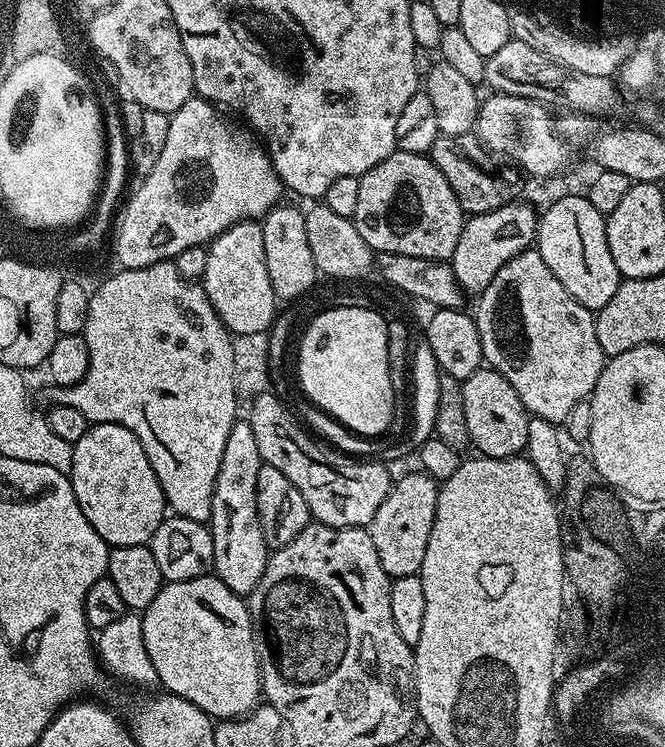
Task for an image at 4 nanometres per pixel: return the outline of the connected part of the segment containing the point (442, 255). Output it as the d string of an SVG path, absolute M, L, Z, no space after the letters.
M397 150L360 177L354 223L373 253L393 252L423 260L451 261L465 219L450 182L442 178L442 170L427 155Z

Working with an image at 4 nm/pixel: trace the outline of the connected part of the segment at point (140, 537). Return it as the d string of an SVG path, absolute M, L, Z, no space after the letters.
M92 424L82 438L73 444L74 462L70 479L72 489L78 498L78 506L82 514L86 514L86 522L98 530L98 534L113 548L118 546L138 546L148 544L160 523L166 517L166 505L162 486L150 466L150 458L146 458L146 450L142 450L142 442L117 424Z

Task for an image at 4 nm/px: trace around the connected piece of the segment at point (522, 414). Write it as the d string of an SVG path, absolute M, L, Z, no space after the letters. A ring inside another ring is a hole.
M482 366L462 384L462 406L466 406L466 430L470 430L471 447L481 456L506 458L521 455L526 449L526 426L530 413L522 406L522 398L514 394L514 386L492 368Z

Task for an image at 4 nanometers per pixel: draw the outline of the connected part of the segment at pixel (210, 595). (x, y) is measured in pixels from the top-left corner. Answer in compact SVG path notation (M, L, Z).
M215 574L165 583L158 590L158 598L143 609L142 617L146 651L157 671L159 683L165 684L171 695L186 698L186 702L198 706L198 710L217 721L246 716L261 703L260 663L252 633L252 615L248 613L247 603L234 595Z

